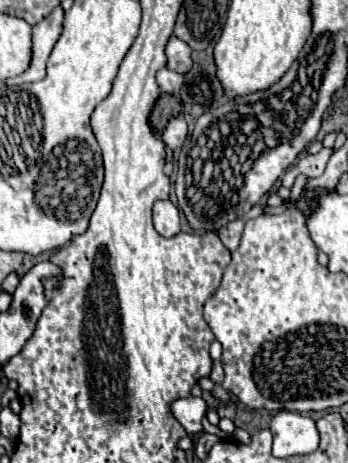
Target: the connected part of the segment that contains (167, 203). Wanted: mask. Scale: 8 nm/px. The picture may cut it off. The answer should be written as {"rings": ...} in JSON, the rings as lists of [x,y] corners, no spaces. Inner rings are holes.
{"rings":[[[160,199],[152,207],[154,227],[162,237],[174,237],[180,233],[180,211],[170,199]]]}

